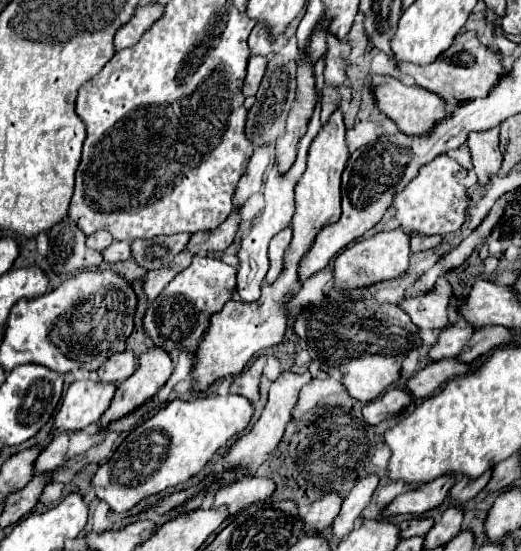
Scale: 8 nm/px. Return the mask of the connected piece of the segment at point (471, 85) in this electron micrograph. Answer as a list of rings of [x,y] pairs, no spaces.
[[[474,31],[458,33],[458,37],[454,37],[450,49],[440,53],[440,57],[426,67],[420,67],[414,63],[398,63],[396,67],[398,67],[400,75],[412,77],[418,87],[424,87],[424,89],[440,95],[446,103],[452,103],[452,105],[460,105],[460,103],[476,99],[476,97],[486,97],[488,91],[494,87],[494,83],[504,73],[498,55],[488,51],[480,43],[480,39],[476,37]]]

